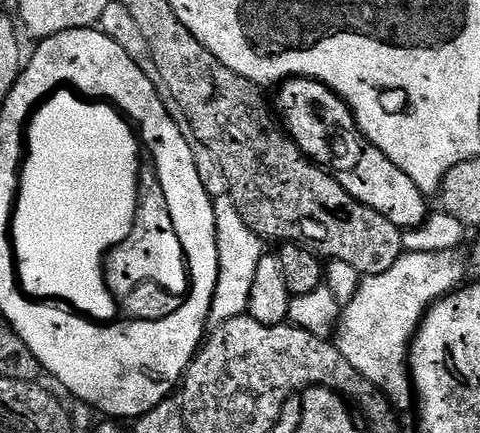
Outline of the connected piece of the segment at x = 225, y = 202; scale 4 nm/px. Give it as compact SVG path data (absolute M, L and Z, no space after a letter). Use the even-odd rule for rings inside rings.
M224 195L213 200L215 213L215 237L217 238L217 256L219 257L219 273L215 293L209 310L207 324L210 332L219 329L219 325L227 325L231 317L239 317L249 310L251 289L255 285L255 273L259 269L259 261L263 254L263 240L239 217L239 209L235 209L233 199Z

